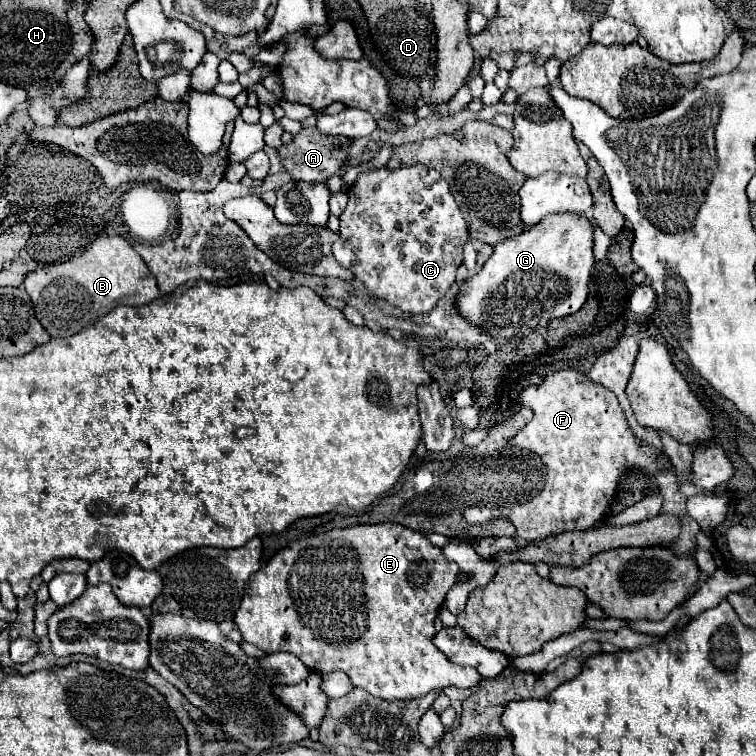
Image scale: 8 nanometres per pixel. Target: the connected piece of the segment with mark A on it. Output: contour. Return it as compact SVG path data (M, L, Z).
M306 127L302 129L290 145L278 147L278 159L282 167L296 179L296 181L308 181L308 183L320 183L328 181L332 175L342 173L342 169L348 163L348 149L352 141L348 137L340 135L324 135L318 131L318 127Z

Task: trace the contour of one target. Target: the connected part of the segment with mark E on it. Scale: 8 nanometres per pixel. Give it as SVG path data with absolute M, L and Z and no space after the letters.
M376 523L376 525L352 525L346 529L332 529L330 533L320 533L314 537L306 537L302 541L294 541L290 543L286 549L282 549L280 553L276 553L266 567L262 567L260 571L256 571L250 581L246 583L246 593L242 597L240 609L234 617L236 627L240 629L244 641L254 643L258 649L266 651L266 653L278 653L278 651L288 651L294 653L308 669L318 671L318 673L330 673L330 671L342 671L350 677L350 683L354 687L360 687L364 691L370 691L374 697L378 699L388 699L388 701L396 701L396 699L416 699L422 697L434 689L444 689L444 687L476 687L478 679L482 679L482 675L478 675L478 671L474 667L462 667L456 663L450 663L446 659L446 655L434 647L432 637L436 633L434 629L434 619L436 619L436 611L438 607L444 603L446 593L450 591L450 587L456 581L456 573L458 573L458 565L446 561L446 557L442 555L442 549L428 543L426 537L418 531L412 531L408 527L402 527L398 523Z

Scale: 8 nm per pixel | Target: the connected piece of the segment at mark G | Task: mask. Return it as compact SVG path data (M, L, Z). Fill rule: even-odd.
M574 213L546 215L536 227L498 243L484 267L462 283L454 305L462 319L486 327L494 339L514 337L522 333L524 315L528 329L534 329L579 311L588 297L592 265L590 219ZM558 267L566 267L566 277Z

